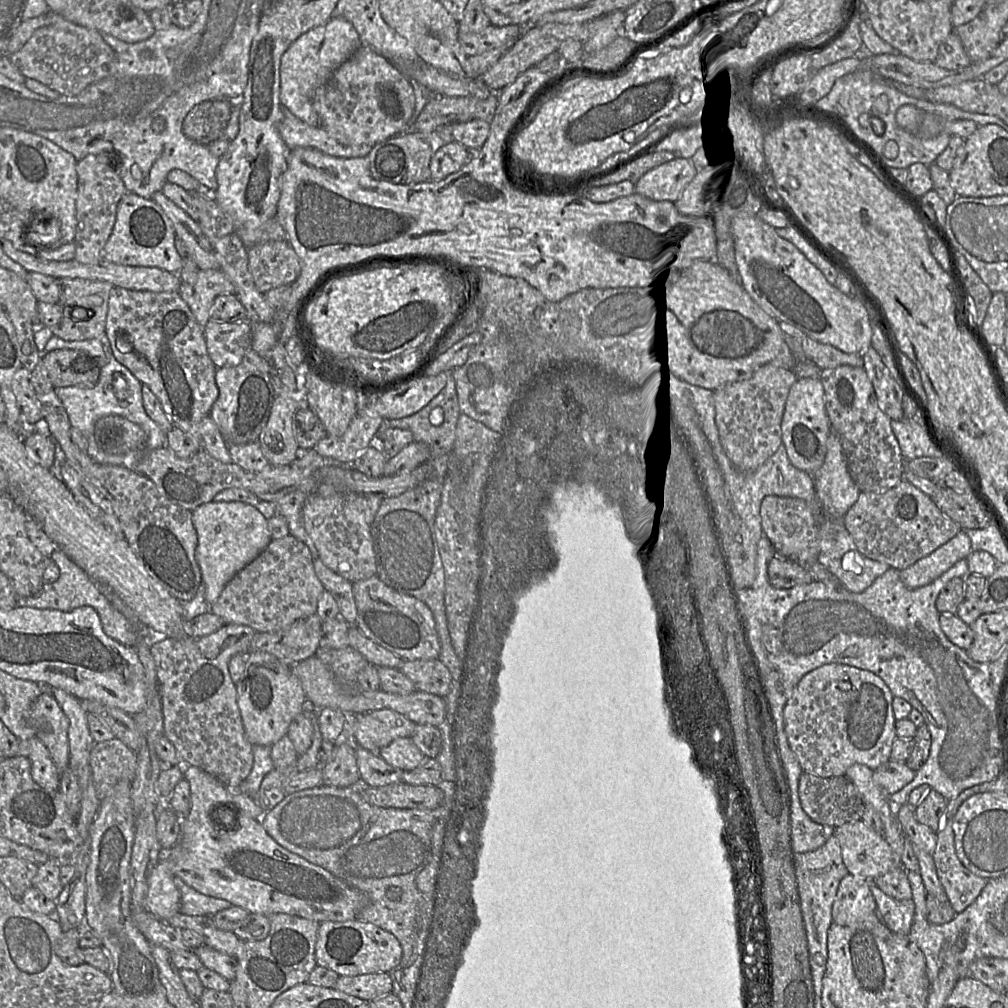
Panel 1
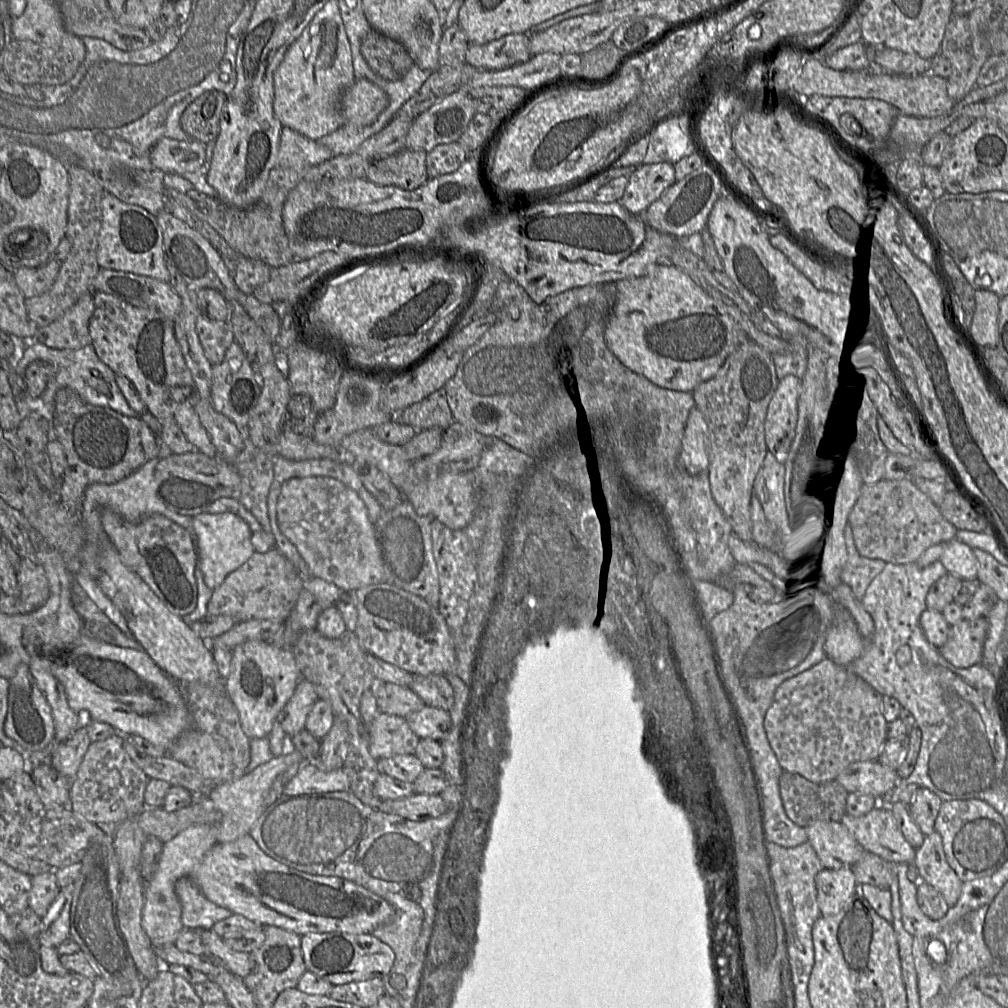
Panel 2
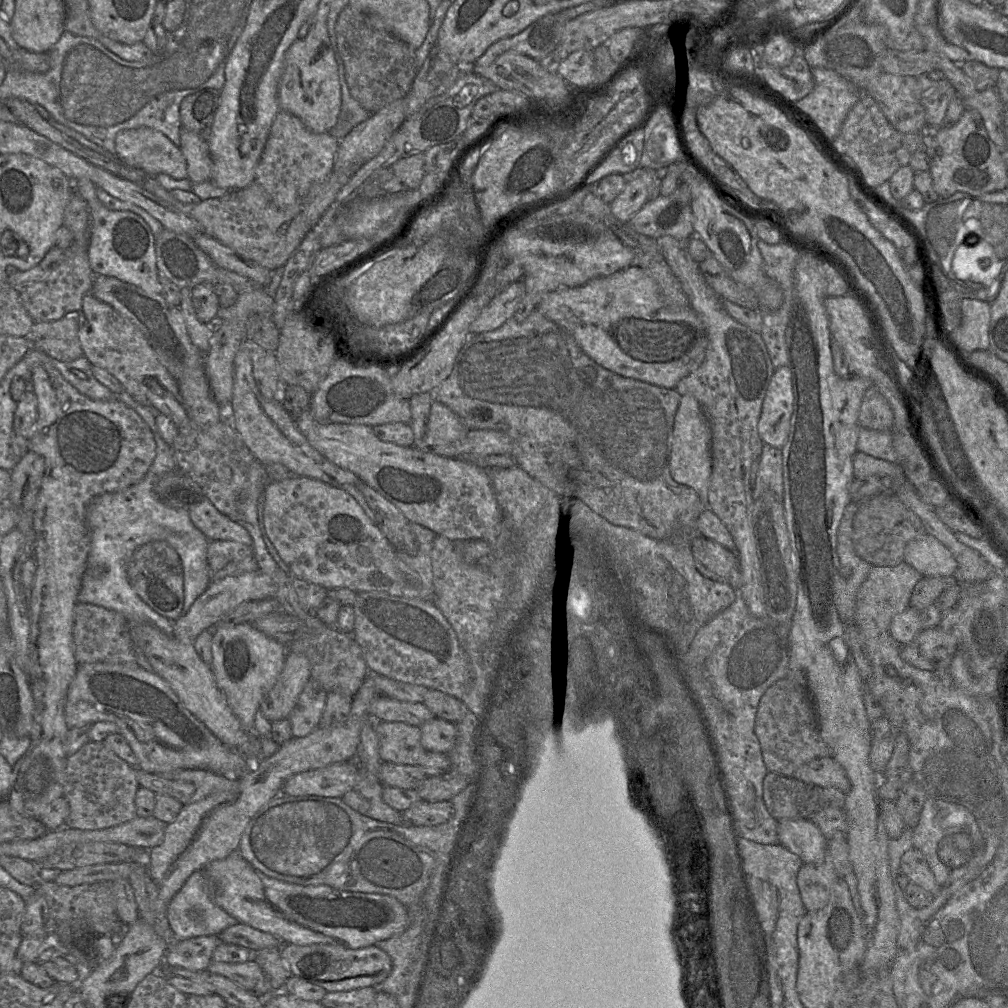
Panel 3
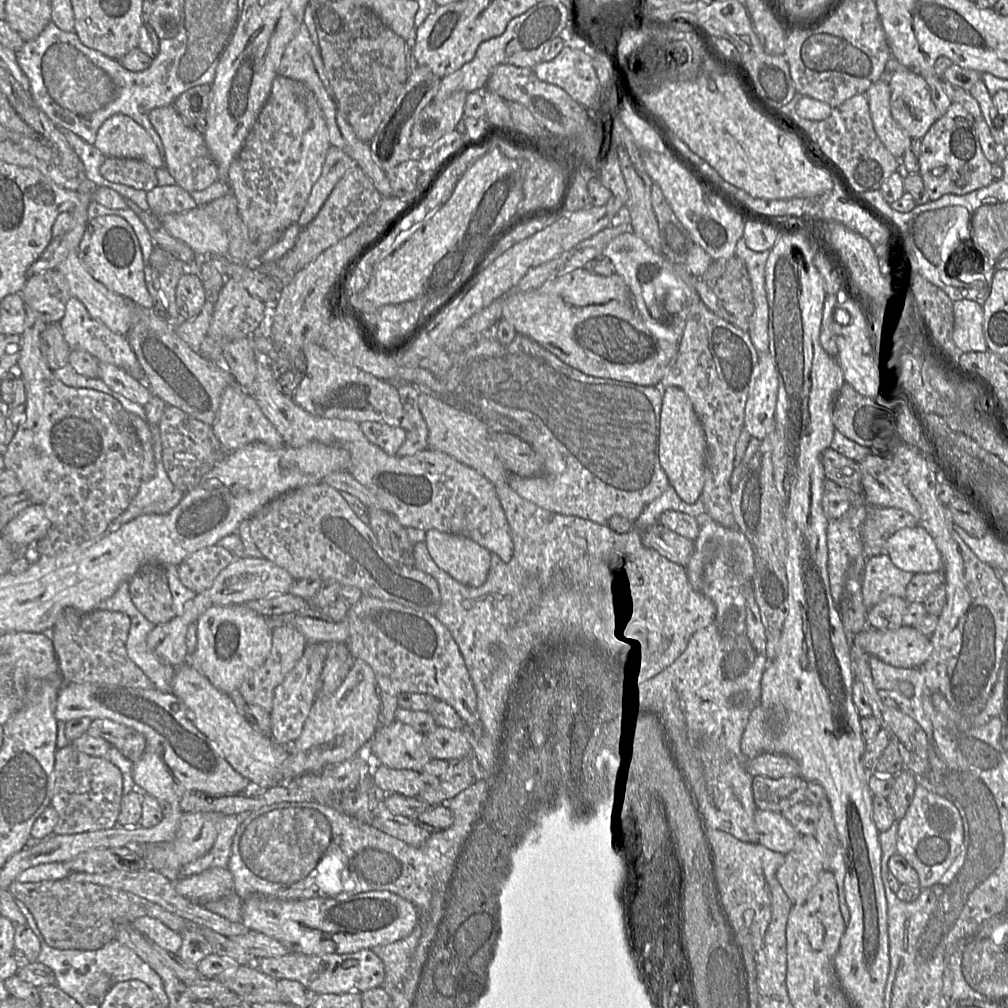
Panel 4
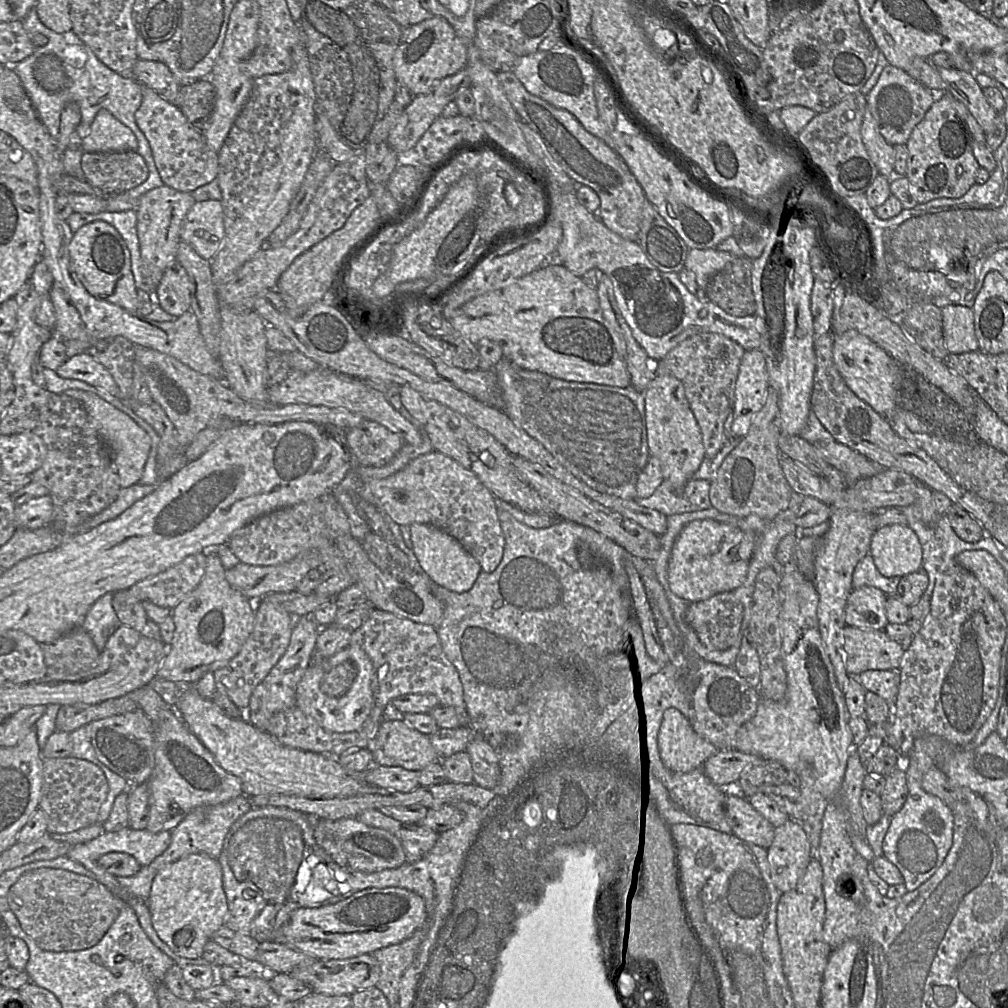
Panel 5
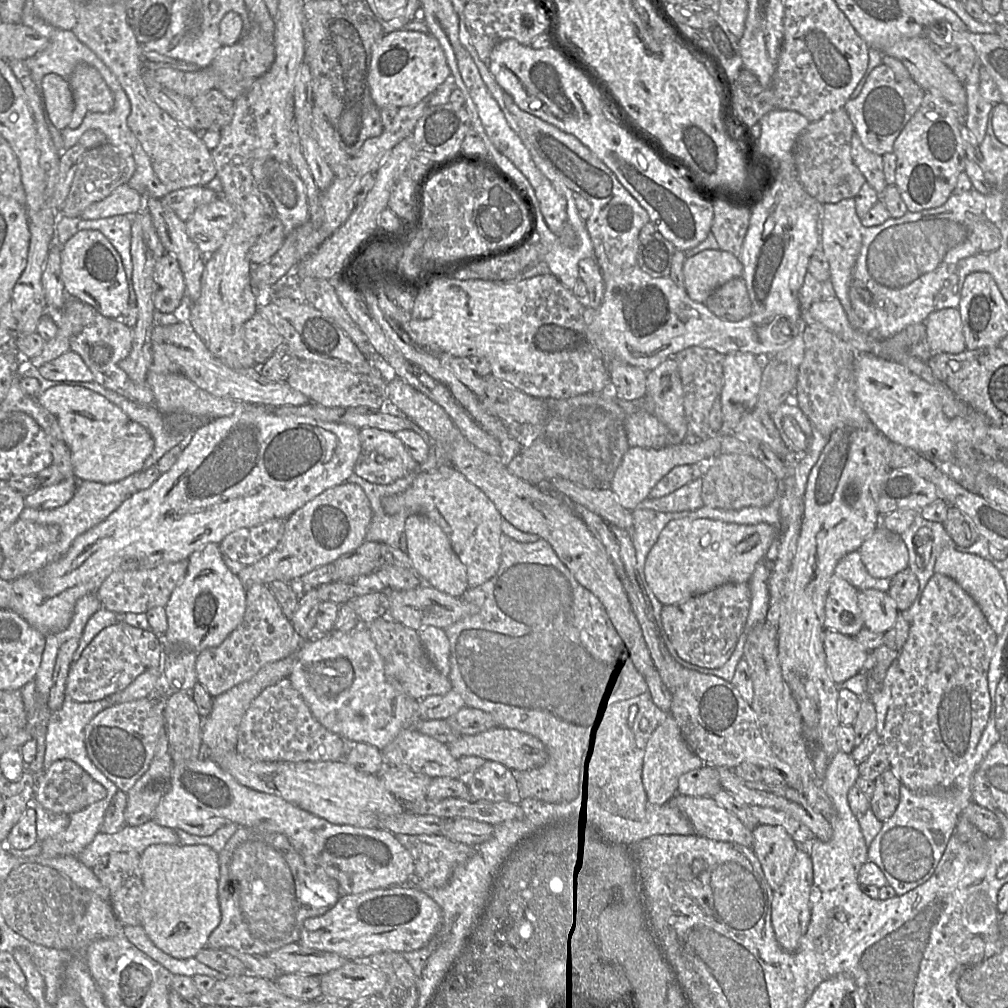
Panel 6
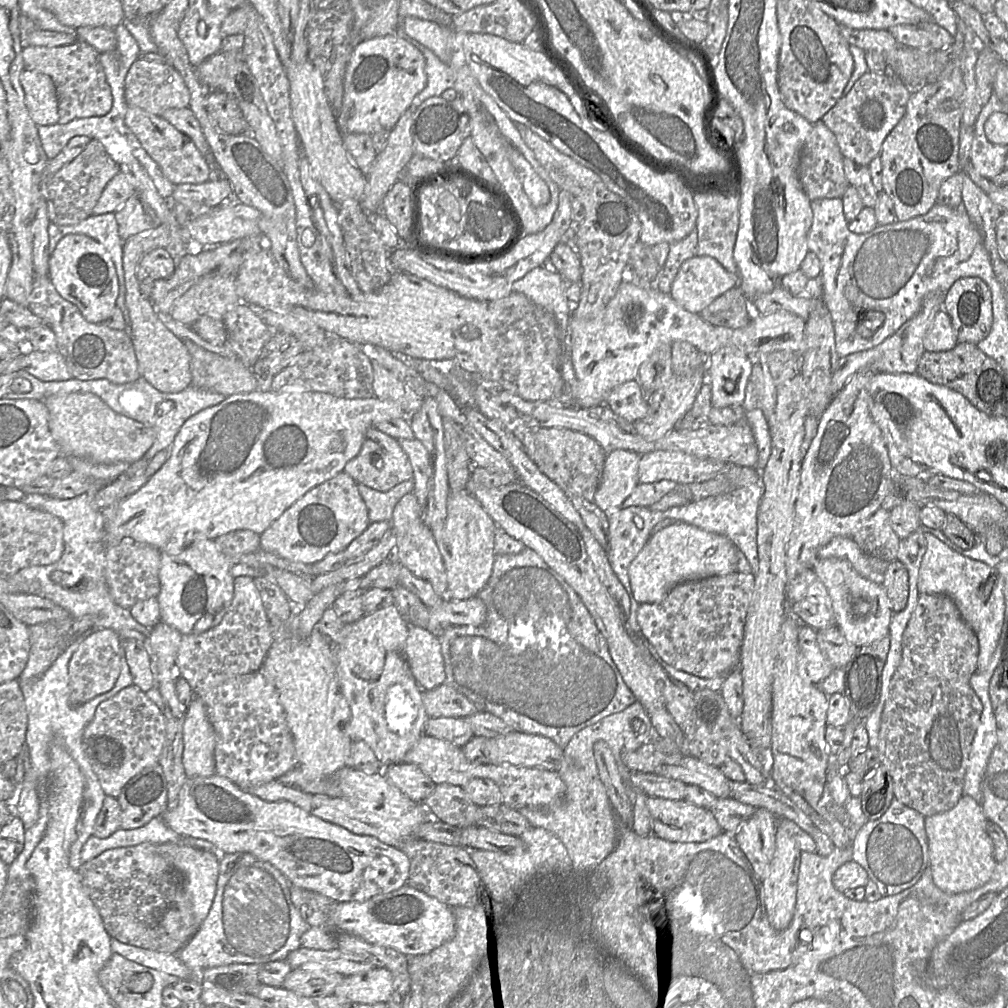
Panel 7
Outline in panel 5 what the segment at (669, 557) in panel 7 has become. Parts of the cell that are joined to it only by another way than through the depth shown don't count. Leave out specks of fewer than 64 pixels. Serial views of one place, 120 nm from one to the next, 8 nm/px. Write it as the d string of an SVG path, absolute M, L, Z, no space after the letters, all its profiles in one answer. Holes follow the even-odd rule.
M694 520L676 537L667 568L670 592L686 602L705 600L717 593L733 591L747 576L757 542L755 533L714 520Z

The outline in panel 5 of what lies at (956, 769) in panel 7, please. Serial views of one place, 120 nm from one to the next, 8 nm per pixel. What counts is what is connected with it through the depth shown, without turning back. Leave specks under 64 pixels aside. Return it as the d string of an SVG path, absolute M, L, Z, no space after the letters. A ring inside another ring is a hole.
M942 556L930 597L930 611L901 657L898 667L900 682L895 700L894 713L893 716L890 715L890 722L900 727L904 738L913 738L915 740L926 736L937 736L957 748L966 748L988 719L992 709L997 708L994 705L998 697L1001 650L1006 636L1007 623L1002 610L988 590L981 585L979 580L970 571L958 564L954 557Z

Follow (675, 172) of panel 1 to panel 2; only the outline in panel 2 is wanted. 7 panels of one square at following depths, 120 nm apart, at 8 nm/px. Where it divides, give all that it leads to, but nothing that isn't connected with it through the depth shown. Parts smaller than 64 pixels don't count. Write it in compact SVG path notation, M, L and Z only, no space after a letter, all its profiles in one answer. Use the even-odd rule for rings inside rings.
M641 164L629 177L628 185L618 202L630 213L637 215L644 212L675 182L674 164Z

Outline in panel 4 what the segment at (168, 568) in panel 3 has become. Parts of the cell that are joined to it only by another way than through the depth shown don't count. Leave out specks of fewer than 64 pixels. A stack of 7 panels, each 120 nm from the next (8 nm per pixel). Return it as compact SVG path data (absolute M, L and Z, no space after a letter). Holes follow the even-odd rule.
M143 565L130 579L129 592L136 608L156 627L175 618L168 574L163 565Z

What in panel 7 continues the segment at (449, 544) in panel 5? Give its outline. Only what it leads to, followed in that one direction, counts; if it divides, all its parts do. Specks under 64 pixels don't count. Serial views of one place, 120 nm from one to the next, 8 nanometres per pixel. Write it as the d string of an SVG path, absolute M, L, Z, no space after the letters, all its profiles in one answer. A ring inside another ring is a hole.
M413 493L406 494L396 504L392 517L392 532L396 537L395 559L415 576L429 582L442 595L447 589L447 575L441 552L432 530L423 522L422 507Z

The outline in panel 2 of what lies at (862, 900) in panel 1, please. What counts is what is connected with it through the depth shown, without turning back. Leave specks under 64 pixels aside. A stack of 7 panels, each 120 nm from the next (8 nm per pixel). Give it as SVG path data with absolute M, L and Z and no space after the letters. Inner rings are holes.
M824 868L815 877L817 902L823 916L839 913L856 895L859 884L851 868Z

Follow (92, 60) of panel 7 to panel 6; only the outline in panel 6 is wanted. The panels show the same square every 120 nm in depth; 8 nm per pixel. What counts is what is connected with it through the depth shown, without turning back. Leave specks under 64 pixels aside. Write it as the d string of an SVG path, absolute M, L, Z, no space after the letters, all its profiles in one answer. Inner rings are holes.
M78 64L67 81L74 100L68 128L77 128L88 113L107 113L113 109L112 91L96 68Z

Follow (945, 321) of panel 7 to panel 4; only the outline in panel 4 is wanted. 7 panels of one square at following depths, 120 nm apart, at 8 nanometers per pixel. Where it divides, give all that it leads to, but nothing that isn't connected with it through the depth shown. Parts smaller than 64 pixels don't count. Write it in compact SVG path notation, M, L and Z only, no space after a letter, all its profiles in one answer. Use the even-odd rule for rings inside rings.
M971 301L953 302L953 341L962 352L985 352L988 350L983 335L983 306Z

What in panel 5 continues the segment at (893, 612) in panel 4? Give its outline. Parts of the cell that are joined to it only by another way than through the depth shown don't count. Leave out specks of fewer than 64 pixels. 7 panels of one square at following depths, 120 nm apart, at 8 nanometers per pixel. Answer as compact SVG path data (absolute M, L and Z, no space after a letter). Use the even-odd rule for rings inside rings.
M875 587L853 588L845 606L846 626L882 631L888 624L885 612L887 597Z

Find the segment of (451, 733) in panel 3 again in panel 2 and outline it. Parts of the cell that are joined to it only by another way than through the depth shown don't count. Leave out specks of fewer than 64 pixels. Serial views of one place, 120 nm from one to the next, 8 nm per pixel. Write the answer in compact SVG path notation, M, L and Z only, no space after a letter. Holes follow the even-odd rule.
M428 705L407 715L405 720L419 739L437 741L442 741L448 735L452 725L449 711Z

